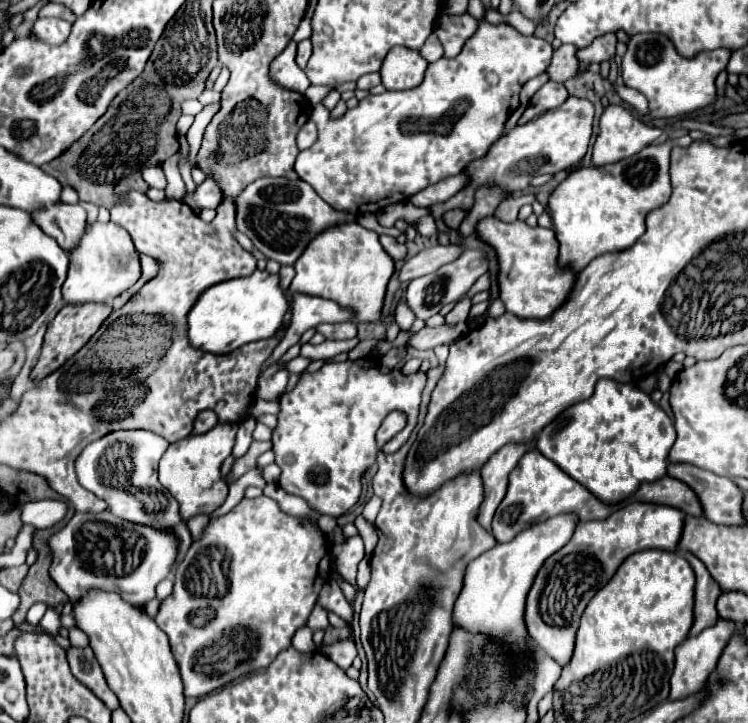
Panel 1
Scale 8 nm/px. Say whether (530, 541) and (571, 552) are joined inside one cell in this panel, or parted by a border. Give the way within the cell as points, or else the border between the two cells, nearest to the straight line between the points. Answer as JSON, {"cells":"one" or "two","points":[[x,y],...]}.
{"cells":"two","points":[[539,572],[545,560],[550,555],[554,555],[556,551],[562,549],[570,541],[578,526]]}

